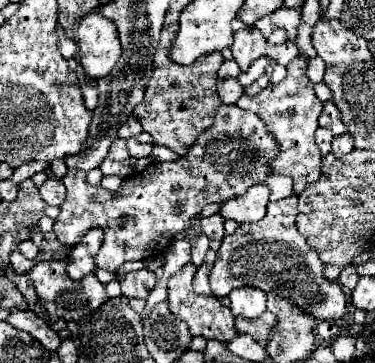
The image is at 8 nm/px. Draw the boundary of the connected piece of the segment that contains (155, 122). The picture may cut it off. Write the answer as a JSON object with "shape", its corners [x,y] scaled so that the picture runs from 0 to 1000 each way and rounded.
{"shape":[[[451,116],[424,121],[408,160],[408,204],[387,242],[387,275],[355,303],[355,314],[376,325],[381,358],[408,375],[408,397],[435,397],[493,430],[525,375],[568,342],[579,292],[589,287],[579,259],[579,193],[595,154],[589,143],[568,143],[557,154],[536,154],[509,182],[483,182],[445,160],[440,132],[451,132]]]}

